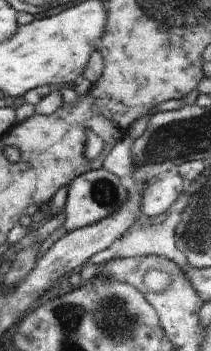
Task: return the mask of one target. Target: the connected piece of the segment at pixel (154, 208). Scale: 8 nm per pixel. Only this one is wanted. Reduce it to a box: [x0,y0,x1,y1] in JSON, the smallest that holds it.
[142,174,184,220]

